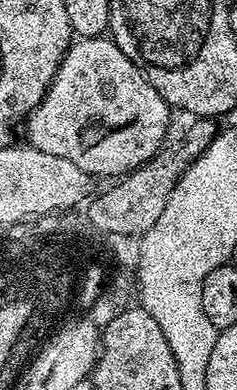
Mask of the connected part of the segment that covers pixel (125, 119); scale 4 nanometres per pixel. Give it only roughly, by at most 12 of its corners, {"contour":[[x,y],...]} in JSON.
{"contour":[[110,38],[67,48],[26,142],[123,177],[161,93]]}

